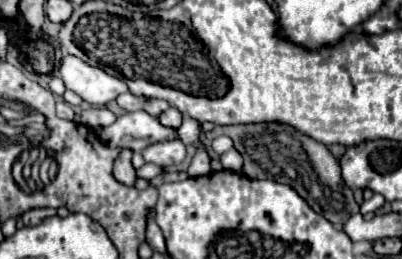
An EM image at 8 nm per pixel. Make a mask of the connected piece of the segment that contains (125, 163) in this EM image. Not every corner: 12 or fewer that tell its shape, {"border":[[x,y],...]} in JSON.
{"border":[[122,150],[114,162],[114,178],[134,186],[132,152]]}

